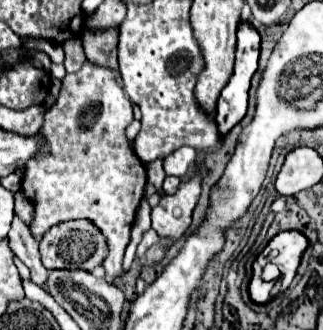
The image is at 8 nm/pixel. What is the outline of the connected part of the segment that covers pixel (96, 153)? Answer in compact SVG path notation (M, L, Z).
M86 61L78 73L66 75L62 79L60 97L54 103L54 107L46 111L44 123L38 131L46 139L46 145L38 149L38 153L24 165L20 181L22 193L34 205L34 217L30 221L32 237L42 239L42 235L50 231L50 227L62 221L72 219L92 221L106 237L110 249L108 257L102 263L108 279L122 275L122 257L130 243L130 231L136 221L136 211L144 197L146 187L146 167L142 161L138 161L124 133L130 123L132 123L132 103L128 101L124 89L120 87L116 73L110 73L108 69L102 69L98 65L88 65Z

